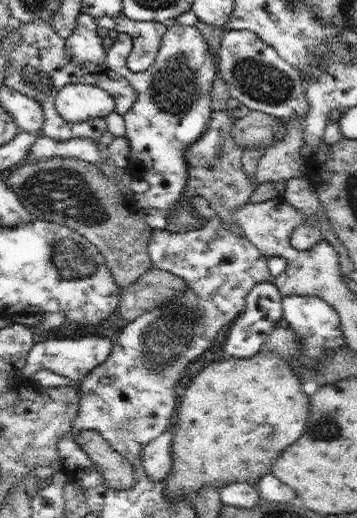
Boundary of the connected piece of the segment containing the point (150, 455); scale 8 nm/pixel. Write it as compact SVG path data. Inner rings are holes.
M174 427L151 440L141 451L141 464L149 480L164 480L172 470Z

